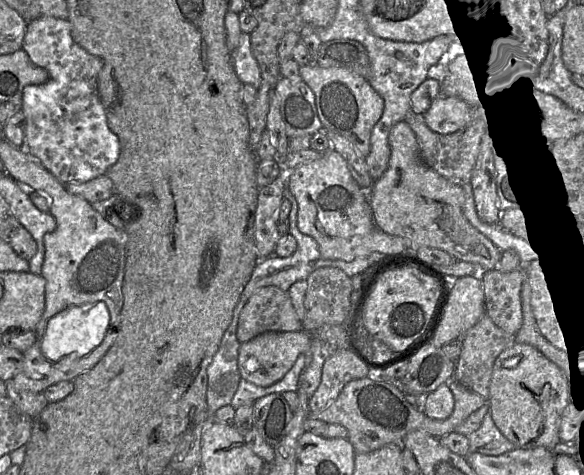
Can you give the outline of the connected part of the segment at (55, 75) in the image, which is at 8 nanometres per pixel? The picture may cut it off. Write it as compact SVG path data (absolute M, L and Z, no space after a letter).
M42 17L27 23L22 50L31 61L48 71L49 80L44 84L27 85L23 89L21 111L26 118L25 149L61 183L87 182L105 175L119 158L118 137L110 130L98 92L98 75L103 61L84 50L72 38L67 19Z

